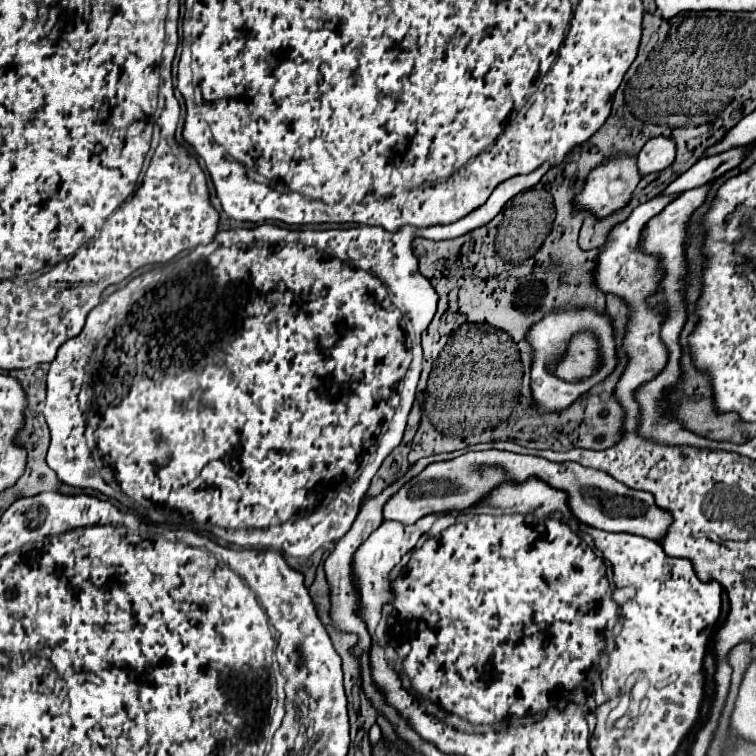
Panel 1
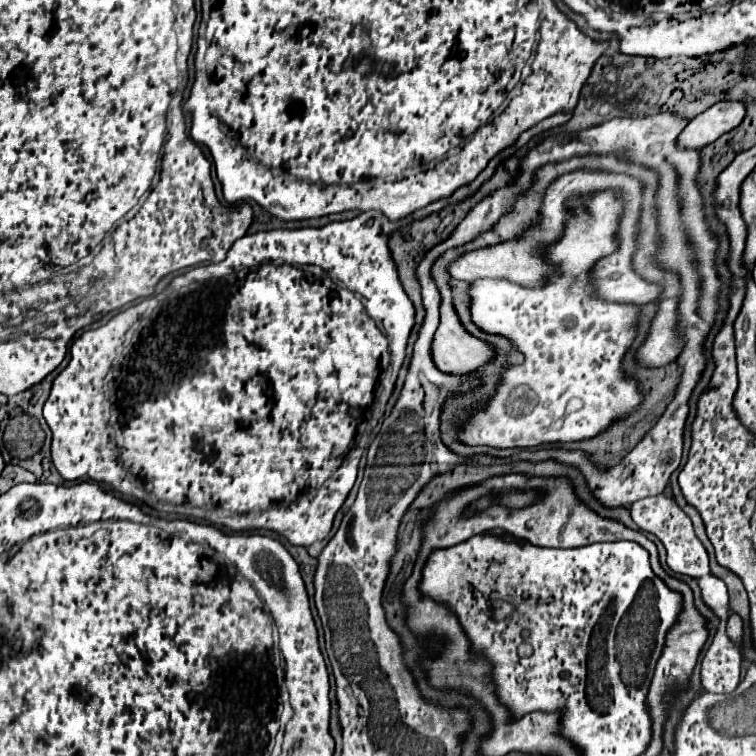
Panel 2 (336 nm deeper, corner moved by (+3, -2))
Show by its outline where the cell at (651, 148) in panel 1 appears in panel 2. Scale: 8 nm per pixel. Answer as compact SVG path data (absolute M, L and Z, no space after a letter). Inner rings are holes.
M717 102L683 128L675 140L675 146L683 150L699 150L741 124L743 116L745 106L741 102Z

